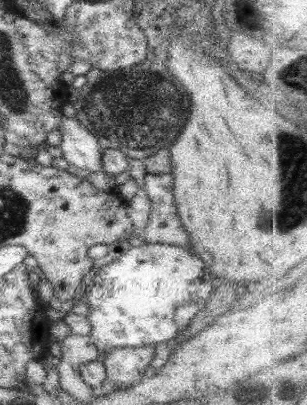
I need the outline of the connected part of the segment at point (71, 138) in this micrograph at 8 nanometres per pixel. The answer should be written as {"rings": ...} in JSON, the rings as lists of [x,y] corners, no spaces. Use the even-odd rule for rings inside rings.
{"rings":[[[63,116],[57,129],[62,131],[62,142],[59,148],[69,164],[77,169],[84,169],[90,174],[103,169],[104,149],[96,135],[84,126],[79,118]]]}

